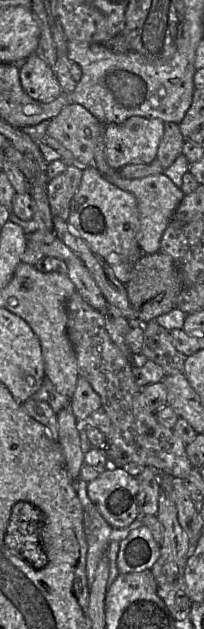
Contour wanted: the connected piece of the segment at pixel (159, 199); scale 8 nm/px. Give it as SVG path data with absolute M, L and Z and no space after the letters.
M119 171L104 176L110 183L118 188L132 193L138 202L140 212L141 230L139 233L139 246L144 254L153 254L160 251L162 236L171 222L173 215L185 194L164 173L149 175L139 179L125 179Z

